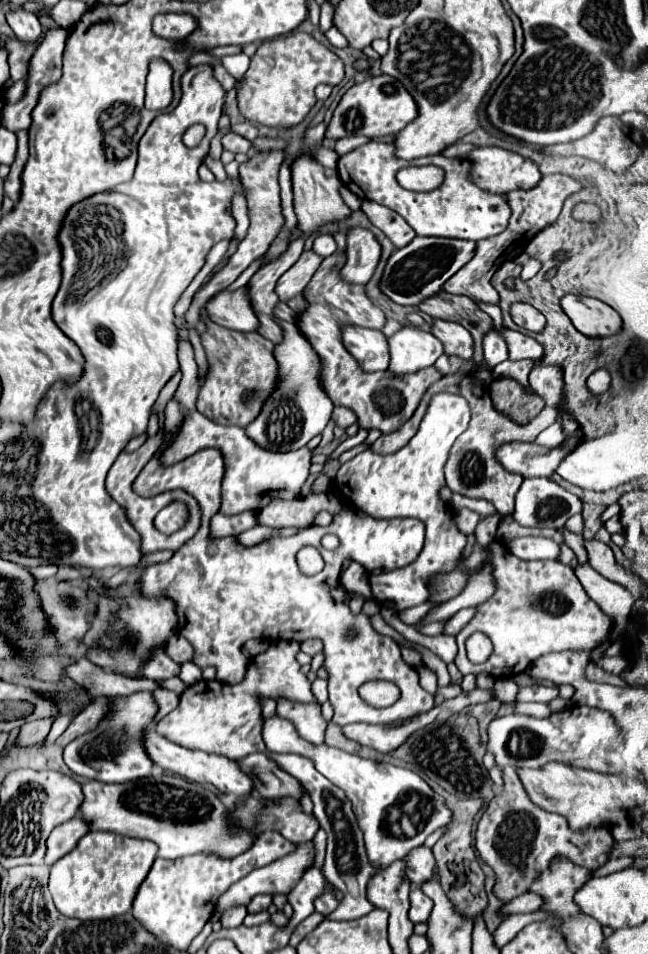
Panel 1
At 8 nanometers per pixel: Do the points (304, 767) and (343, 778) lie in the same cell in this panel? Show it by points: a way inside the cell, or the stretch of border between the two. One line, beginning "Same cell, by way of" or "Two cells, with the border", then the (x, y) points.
Two cells, with the border (291, 753), (310, 757), (310, 760), (313, 760), (316, 765), (316, 770), (326, 776), (340, 790), (343, 790), (343, 793), (348, 797)

